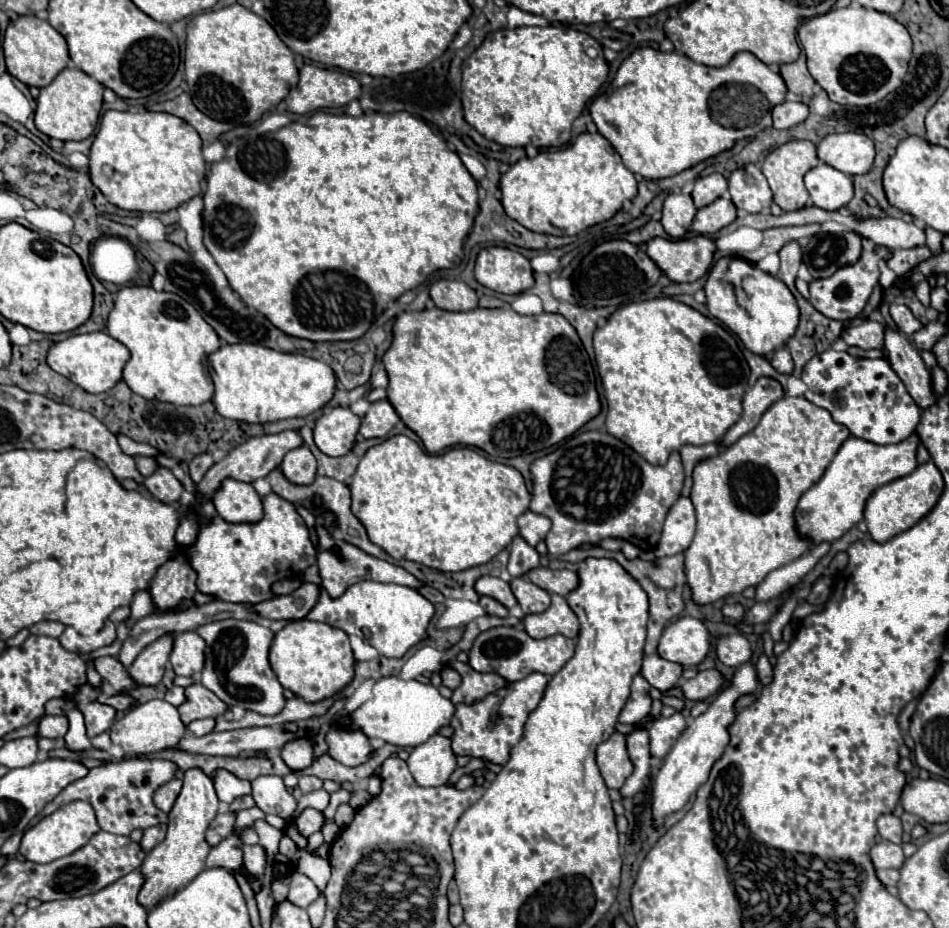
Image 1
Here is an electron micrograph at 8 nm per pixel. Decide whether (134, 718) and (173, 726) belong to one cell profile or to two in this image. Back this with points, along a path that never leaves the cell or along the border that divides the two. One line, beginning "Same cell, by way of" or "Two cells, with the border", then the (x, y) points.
Same cell, by way of (153, 718)

